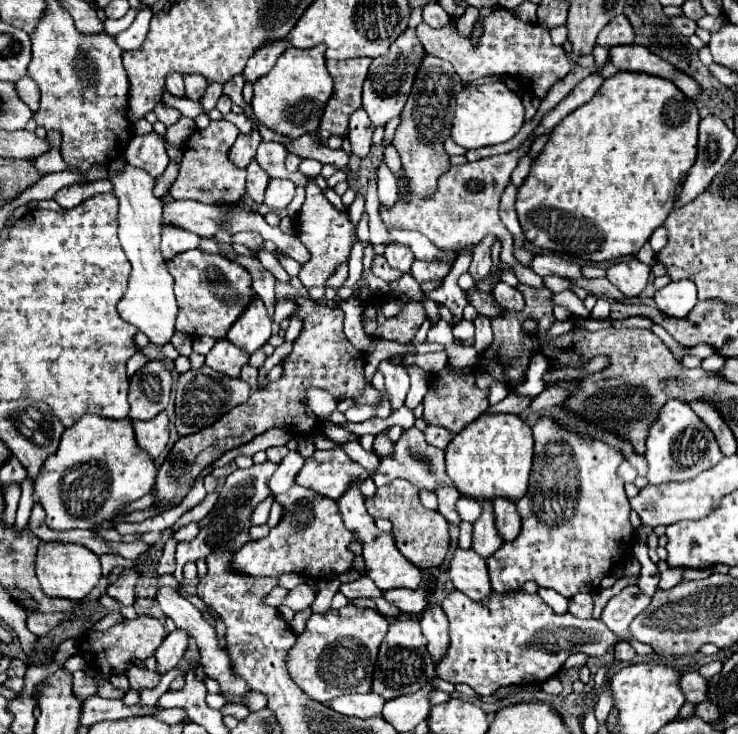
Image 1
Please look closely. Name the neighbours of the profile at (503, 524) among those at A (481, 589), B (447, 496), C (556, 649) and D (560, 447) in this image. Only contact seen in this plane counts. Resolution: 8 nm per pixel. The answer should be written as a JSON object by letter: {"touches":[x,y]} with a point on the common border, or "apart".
{"A":"apart","B":"apart","C":"apart","D":{"touches":[521,524]}}

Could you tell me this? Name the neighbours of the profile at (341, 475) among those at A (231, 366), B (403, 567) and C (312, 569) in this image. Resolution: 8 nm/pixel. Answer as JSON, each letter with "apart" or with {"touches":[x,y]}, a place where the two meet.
{"A":"apart","B":{"touches":[348,489]},"C":{"touches":[317,492]}}

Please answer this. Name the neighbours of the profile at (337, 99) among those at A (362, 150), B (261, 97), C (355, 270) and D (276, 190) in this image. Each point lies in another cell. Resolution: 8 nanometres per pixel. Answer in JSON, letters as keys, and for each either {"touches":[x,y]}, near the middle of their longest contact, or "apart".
{"A":{"touches":[349,119]},"B":{"touches":[330,95]},"C":"apart","D":"apart"}

